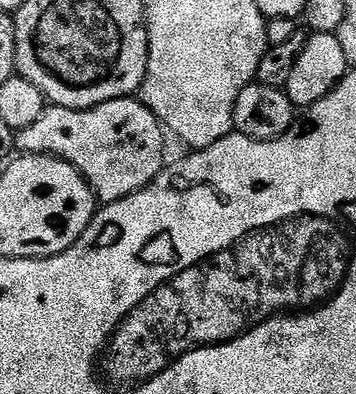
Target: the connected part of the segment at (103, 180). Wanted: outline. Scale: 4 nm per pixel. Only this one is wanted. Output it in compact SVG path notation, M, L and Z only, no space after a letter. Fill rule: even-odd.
M139 98L102 102L93 108L45 107L38 122L16 132L16 147L29 156L56 156L70 162L92 187L101 205L142 190L166 167L166 129Z

